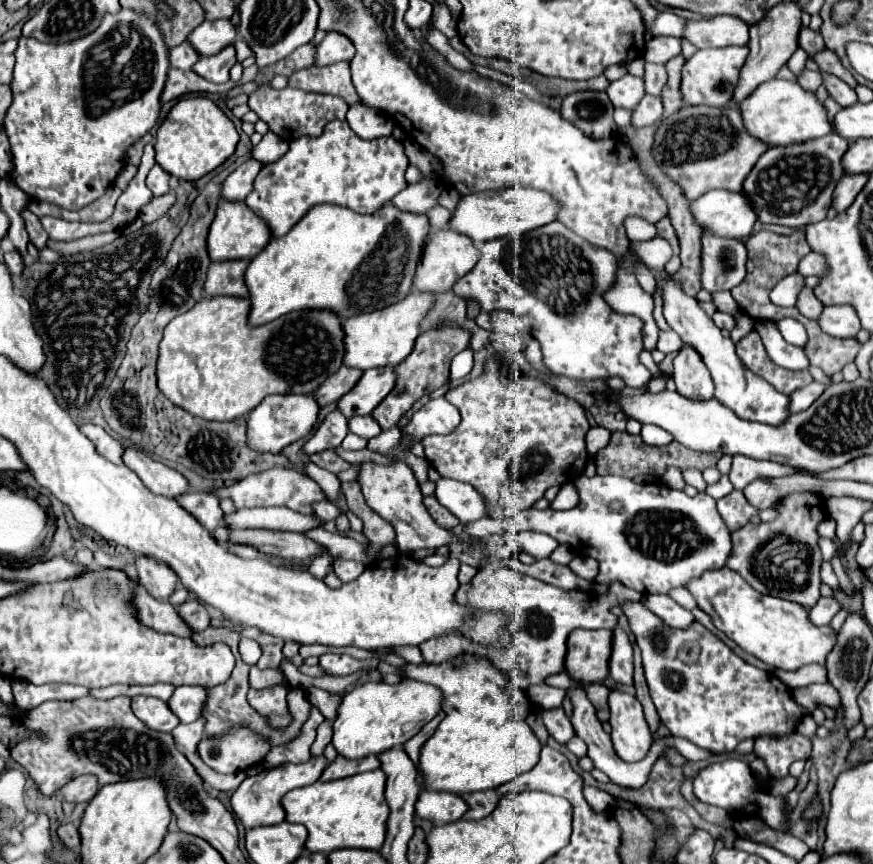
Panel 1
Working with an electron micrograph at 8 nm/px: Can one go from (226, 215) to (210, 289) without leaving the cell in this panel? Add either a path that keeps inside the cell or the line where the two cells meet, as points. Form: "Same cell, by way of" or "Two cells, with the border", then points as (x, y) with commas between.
Two cells, with the border (213, 261), (225, 262), (228, 260), (250, 260)

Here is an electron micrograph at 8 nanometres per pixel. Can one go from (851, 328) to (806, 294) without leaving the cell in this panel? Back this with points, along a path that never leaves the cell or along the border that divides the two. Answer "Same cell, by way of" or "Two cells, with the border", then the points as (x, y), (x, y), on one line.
Two cells, with the border (817, 319), (817, 317), (822, 313), (822, 310), (825, 308), (825, 305)

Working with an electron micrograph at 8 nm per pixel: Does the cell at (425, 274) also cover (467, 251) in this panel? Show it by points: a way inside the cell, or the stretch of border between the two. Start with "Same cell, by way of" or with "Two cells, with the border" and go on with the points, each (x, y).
Same cell, by way of (444, 262)

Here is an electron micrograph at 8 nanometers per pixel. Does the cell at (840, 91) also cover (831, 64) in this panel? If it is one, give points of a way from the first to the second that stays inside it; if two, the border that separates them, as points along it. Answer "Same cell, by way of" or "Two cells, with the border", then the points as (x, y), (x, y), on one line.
Two cells, with the border (821, 72), (837, 76), (854, 89)

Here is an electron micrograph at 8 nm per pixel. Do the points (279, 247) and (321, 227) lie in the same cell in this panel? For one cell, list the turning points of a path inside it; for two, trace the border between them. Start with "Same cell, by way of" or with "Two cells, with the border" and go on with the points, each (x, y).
Same cell, by way of (300, 247)

